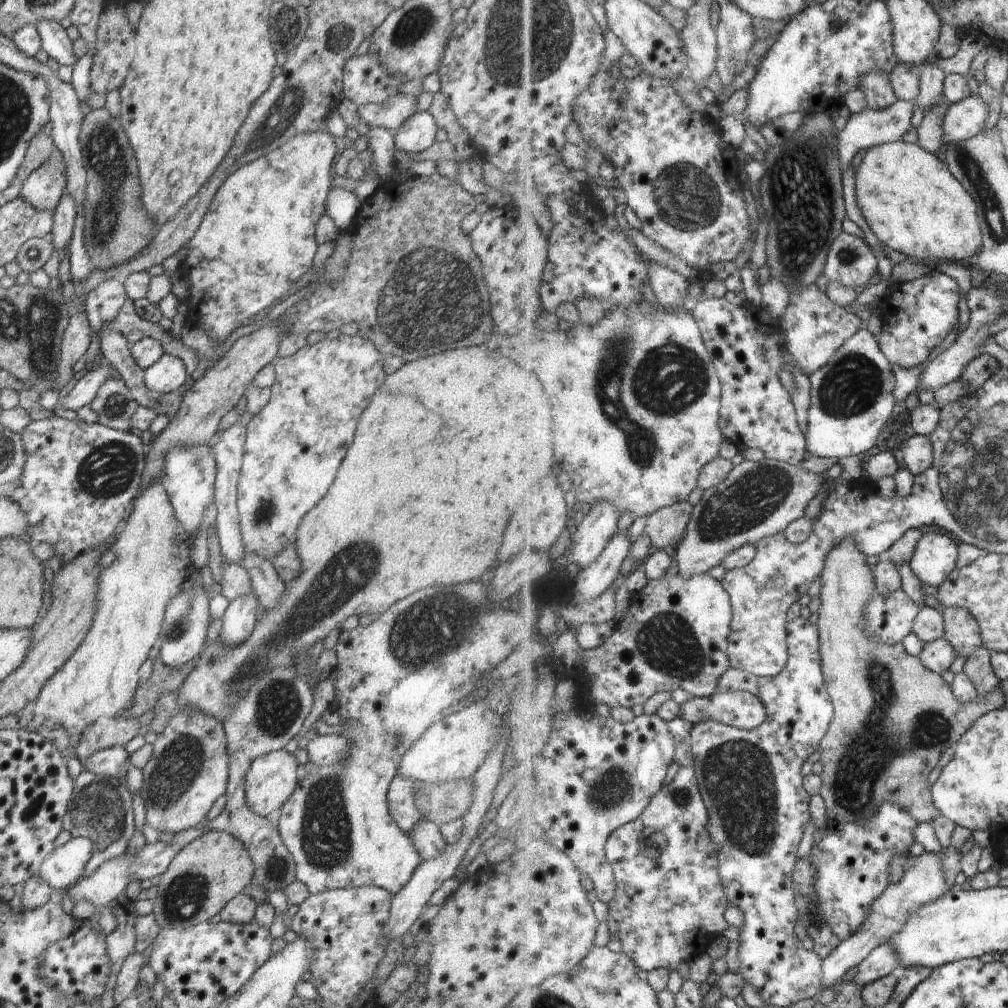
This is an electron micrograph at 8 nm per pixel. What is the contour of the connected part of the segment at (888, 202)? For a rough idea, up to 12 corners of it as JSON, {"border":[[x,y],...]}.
{"border":[[903,140],[867,152],[857,198],[883,245],[974,263],[979,201]]}

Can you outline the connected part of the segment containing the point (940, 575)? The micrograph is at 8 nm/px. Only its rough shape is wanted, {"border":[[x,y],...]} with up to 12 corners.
{"border":[[928,532],[910,564],[940,588],[959,567],[952,536]]}

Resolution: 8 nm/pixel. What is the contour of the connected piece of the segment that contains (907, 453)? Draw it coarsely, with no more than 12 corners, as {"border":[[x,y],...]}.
{"border":[[914,435],[903,459],[915,477],[935,464],[935,444]]}

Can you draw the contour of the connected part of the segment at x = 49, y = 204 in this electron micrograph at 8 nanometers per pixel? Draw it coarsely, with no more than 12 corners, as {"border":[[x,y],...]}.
{"border":[[55,148],[26,178],[19,196],[53,211],[65,193],[65,162]]}

